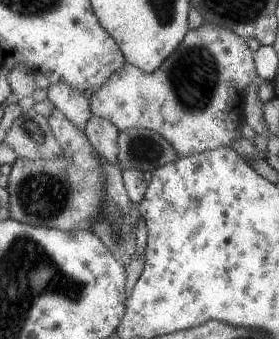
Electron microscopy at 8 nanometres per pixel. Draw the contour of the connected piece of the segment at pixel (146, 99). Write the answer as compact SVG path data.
M204 23L195 29L188 29L186 34L182 37L180 44L159 64L156 70L151 73L142 72L133 64L126 63L122 65L116 72L109 76L109 79L91 96L88 96L89 111L92 115L111 122L119 131L126 128L148 129L157 132L174 150L178 156L185 157L188 155L195 155L204 151L212 150L213 148L229 144L239 136L239 122L243 120L243 104L245 97L245 89L253 81L257 81L258 76L254 68L253 52L246 47L246 39L237 35L235 32L228 30L228 28L214 26L210 23Z

